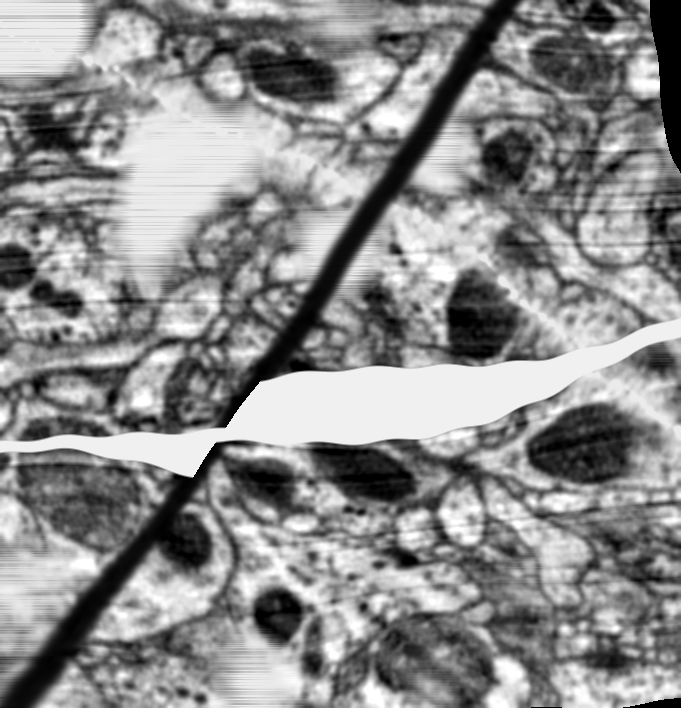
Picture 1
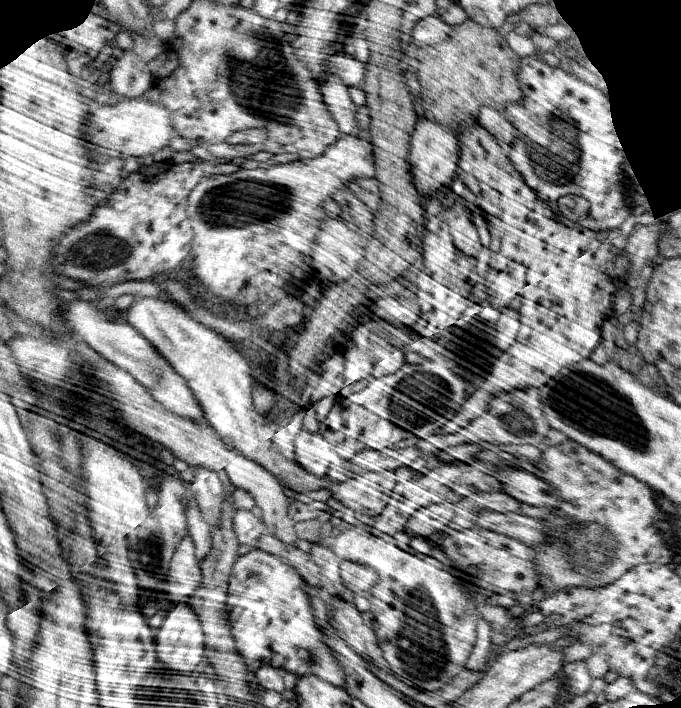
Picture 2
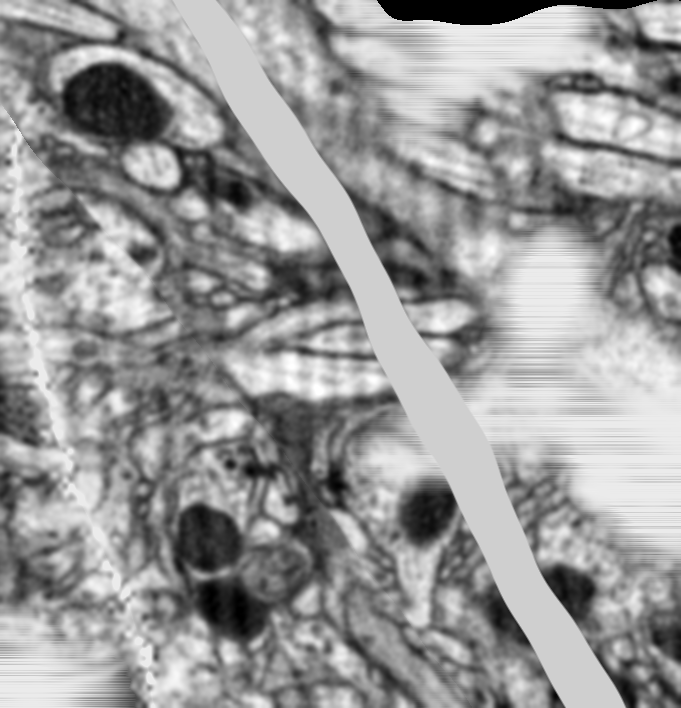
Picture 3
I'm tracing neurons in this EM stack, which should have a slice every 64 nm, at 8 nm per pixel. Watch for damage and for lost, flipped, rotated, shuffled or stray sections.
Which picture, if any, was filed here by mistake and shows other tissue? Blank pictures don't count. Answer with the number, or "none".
none

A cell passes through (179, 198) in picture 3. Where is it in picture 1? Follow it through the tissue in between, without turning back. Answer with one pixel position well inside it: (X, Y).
(221, 77)

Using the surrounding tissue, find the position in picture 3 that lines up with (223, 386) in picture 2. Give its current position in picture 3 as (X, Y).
(312, 380)

